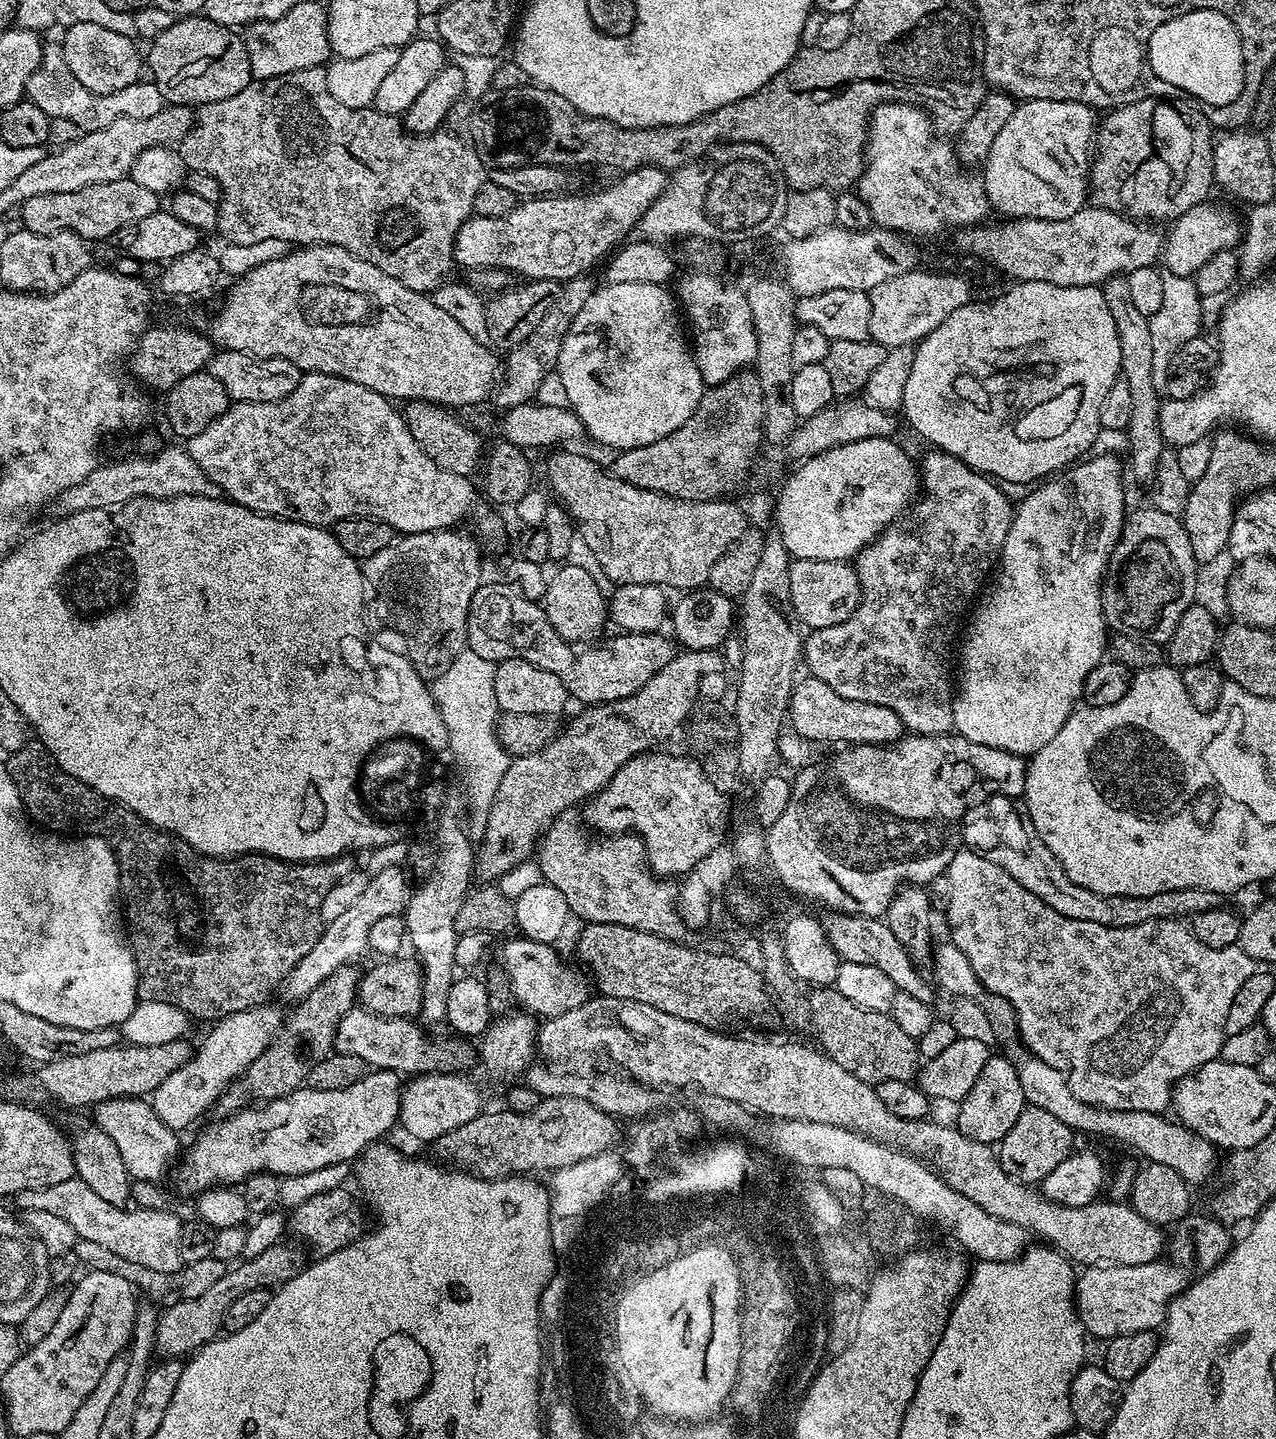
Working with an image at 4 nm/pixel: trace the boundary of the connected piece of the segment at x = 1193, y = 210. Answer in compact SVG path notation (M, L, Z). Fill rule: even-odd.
M1207 200L1202 203L1200 203L1198 206L1191 207L1190 210L1186 211L1185 214L1182 214L1179 216L1179 218L1176 221L1173 221L1173 224L1169 227L1171 228L1169 234L1167 232L1164 245L1162 248L1162 264L1163 267L1170 272L1173 272L1174 274L1178 274L1182 277L1193 277L1197 270L1200 269L1203 265L1206 264L1212 258L1218 253L1222 252L1229 252L1233 251L1241 242L1241 239L1243 237L1243 225L1240 218L1236 218L1235 214L1230 212L1226 207L1220 205L1220 204L1212 204L1213 201Z

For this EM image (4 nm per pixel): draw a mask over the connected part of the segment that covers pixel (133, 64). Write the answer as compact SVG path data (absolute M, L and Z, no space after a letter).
M78 22L67 25L63 29L62 47L66 66L70 66L70 74L99 96L114 94L118 90L126 90L126 86L137 83L142 72L142 52L136 49L137 41L126 34L114 34L114 30L106 30L106 26L94 26L94 22Z

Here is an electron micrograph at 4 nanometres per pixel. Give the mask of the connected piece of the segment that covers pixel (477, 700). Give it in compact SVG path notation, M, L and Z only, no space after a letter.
M465 648L446 673L431 681L432 697L442 715L447 732L447 749L451 750L455 762L466 774L466 794L470 804L470 826L465 827L468 840L480 843L485 836L489 821L490 806L498 785L502 782L512 758L501 744L497 734L500 711L497 695L494 694L495 663L484 659Z

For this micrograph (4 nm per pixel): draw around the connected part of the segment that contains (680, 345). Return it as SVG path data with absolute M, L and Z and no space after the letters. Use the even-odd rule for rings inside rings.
M646 282L605 283L578 310L562 342L555 371L564 383L568 407L581 420L585 433L608 448L650 446L650 442L674 434L696 413L705 394L706 385L692 356L677 297L668 290L665 285Z

